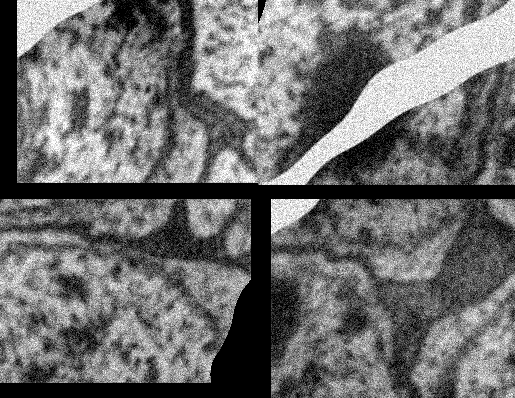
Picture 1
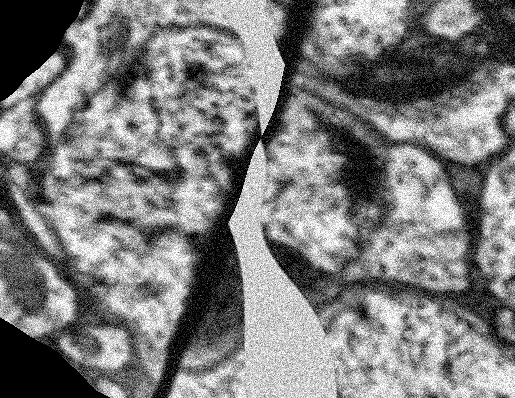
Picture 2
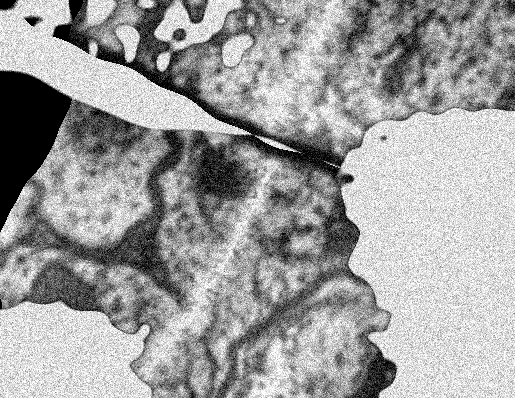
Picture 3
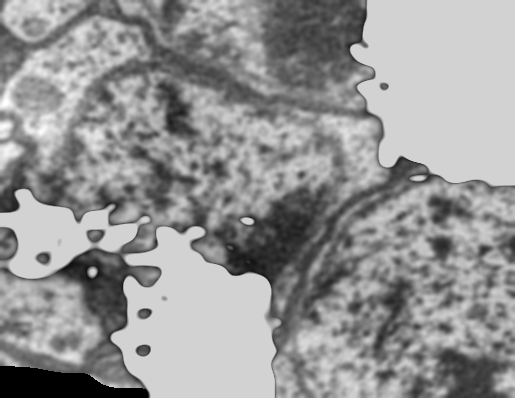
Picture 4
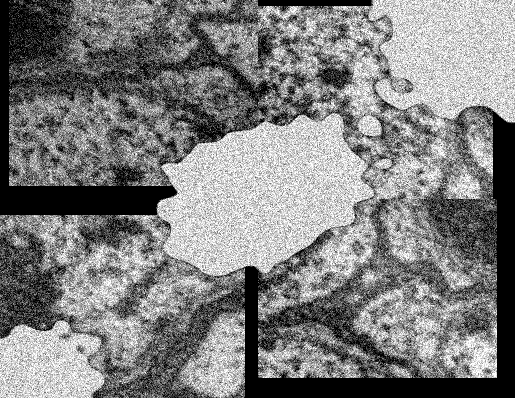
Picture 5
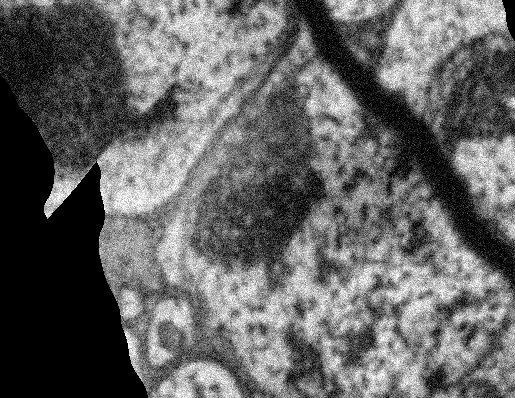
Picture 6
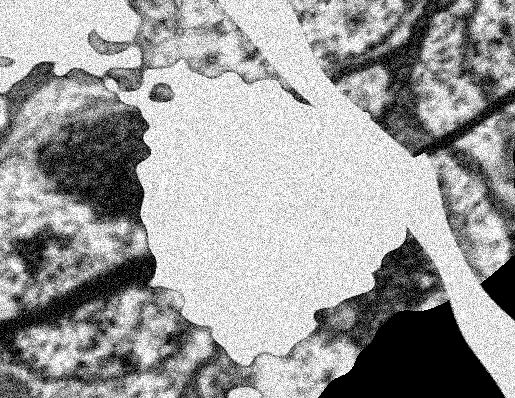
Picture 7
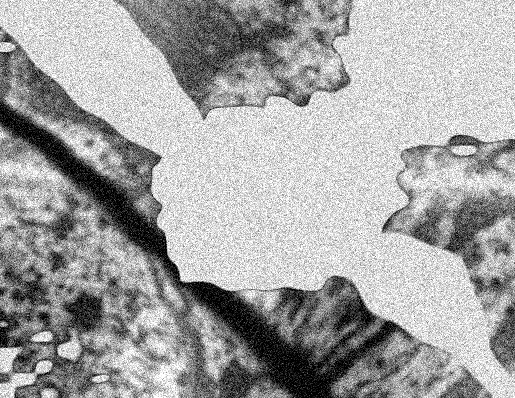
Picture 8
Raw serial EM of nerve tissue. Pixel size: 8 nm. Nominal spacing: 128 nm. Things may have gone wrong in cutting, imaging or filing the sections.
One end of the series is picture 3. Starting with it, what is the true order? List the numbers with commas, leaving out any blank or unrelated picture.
3, 6, 2, 7, 5, 4, 8, 1

